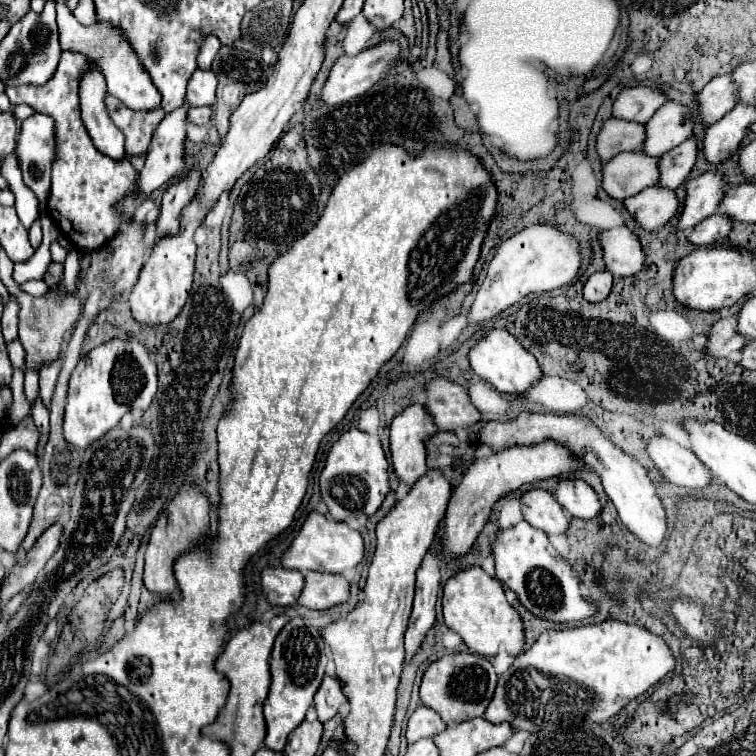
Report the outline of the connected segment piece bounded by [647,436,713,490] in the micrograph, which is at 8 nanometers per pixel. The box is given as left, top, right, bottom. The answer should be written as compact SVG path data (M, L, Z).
M653 436L647 444L647 454L661 474L678 486L700 490L713 480L705 464L689 448L665 436Z

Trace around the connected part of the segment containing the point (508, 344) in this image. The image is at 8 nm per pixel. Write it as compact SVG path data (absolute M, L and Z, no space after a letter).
M493 328L493 330L489 330L469 350L469 362L471 362L473 372L479 378L487 380L499 392L507 392L507 394L521 394L521 392L525 392L541 376L541 370L537 366L537 360L505 328Z

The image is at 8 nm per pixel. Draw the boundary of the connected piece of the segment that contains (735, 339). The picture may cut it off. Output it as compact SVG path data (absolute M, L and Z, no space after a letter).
M727 316L713 324L707 344L707 352L711 352L711 356L735 358L735 354L741 352L743 346L745 338L737 336L737 316Z

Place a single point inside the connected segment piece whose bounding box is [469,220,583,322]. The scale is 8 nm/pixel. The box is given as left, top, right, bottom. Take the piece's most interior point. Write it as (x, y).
(541, 257)

